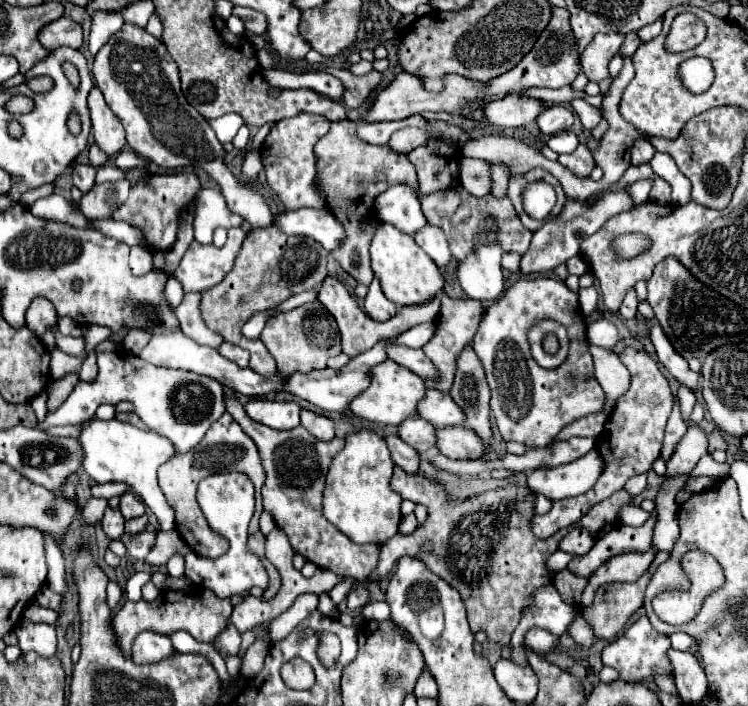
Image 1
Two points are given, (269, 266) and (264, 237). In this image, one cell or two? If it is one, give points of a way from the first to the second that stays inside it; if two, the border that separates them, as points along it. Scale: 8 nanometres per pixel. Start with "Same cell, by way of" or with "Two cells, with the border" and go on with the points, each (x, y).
Same cell, by way of (264, 252)

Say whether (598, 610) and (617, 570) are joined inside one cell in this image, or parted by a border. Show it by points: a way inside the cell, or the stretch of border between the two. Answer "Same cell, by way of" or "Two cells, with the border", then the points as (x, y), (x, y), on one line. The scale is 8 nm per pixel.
Two cells, with the border (581, 607), (590, 606), (597, 590), (602, 586), (638, 580), (649, 569), (655, 554)

